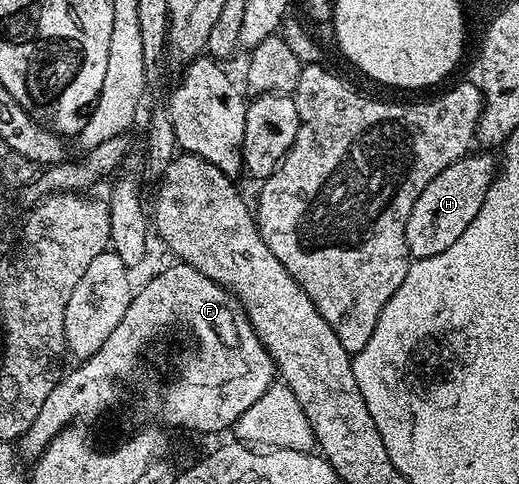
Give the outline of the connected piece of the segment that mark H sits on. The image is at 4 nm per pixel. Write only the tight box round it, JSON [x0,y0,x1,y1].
[406,150,498,260]

